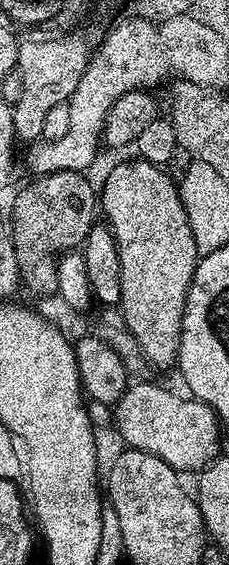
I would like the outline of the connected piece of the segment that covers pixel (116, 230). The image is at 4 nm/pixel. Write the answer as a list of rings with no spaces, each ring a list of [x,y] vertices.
[[[132,159],[117,165],[105,177],[105,186],[99,189],[99,209],[106,213],[109,230],[119,251],[121,272],[121,303],[123,319],[131,334],[139,341],[150,366],[170,365],[177,359],[181,338],[181,320],[185,310],[185,296],[199,260],[195,235],[191,235],[191,223],[181,202],[181,191],[176,180],[165,174],[166,170],[150,161]]]

